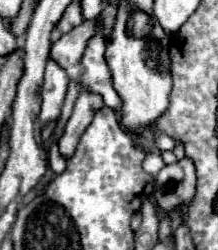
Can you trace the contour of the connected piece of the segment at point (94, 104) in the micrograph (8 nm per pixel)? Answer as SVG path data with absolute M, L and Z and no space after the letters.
M81 90L77 102L75 102L75 108L73 108L73 114L69 118L69 122L65 124L65 132L63 136L59 138L57 146L59 146L59 154L69 160L73 154L75 154L75 148L77 148L77 142L81 138L81 134L87 130L87 126L91 124L95 112L103 108L103 100L101 96L93 94L93 92L87 92L87 90Z

